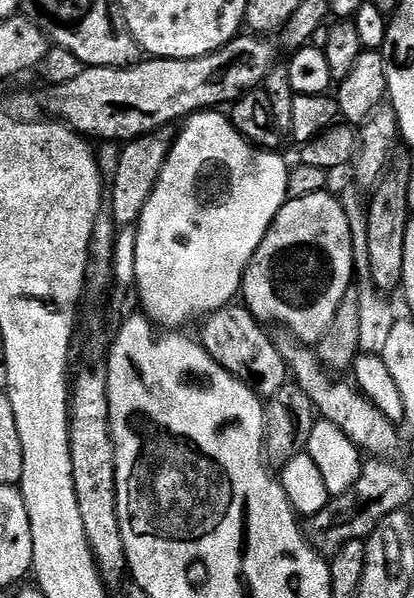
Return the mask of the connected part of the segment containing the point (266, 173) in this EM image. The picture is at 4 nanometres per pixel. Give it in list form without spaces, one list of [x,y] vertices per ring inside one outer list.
[[[218,109],[201,110],[197,114],[191,115],[182,123],[183,131],[180,129],[176,133],[175,140],[171,144],[171,151],[165,160],[165,168],[161,176],[155,182],[149,196],[149,204],[145,204],[145,212],[140,216],[137,229],[134,231],[135,241],[133,247],[136,250],[136,280],[134,289],[139,292],[139,298],[143,301],[142,309],[152,315],[163,314],[166,310],[176,310],[185,321],[191,322],[202,319],[215,310],[220,310],[223,306],[230,306],[236,301],[237,295],[243,289],[243,273],[247,270],[247,265],[253,260],[253,252],[261,244],[265,232],[273,224],[277,212],[287,201],[287,178],[289,165],[282,158],[282,153],[270,150],[261,150],[258,146],[252,146],[247,139],[237,132],[237,128],[232,124],[230,117]]]

